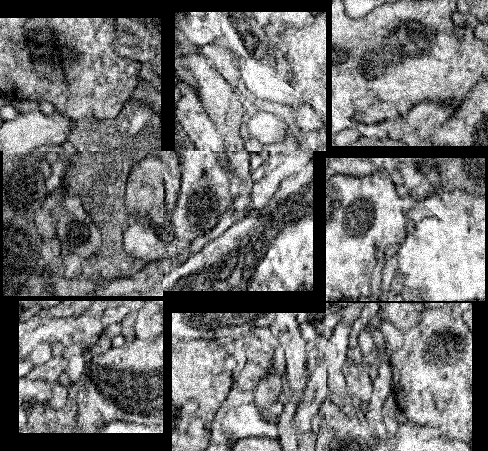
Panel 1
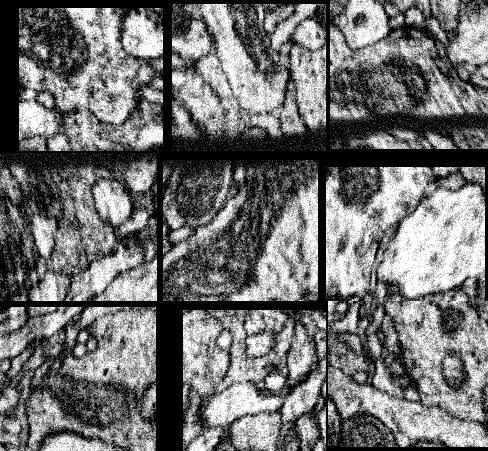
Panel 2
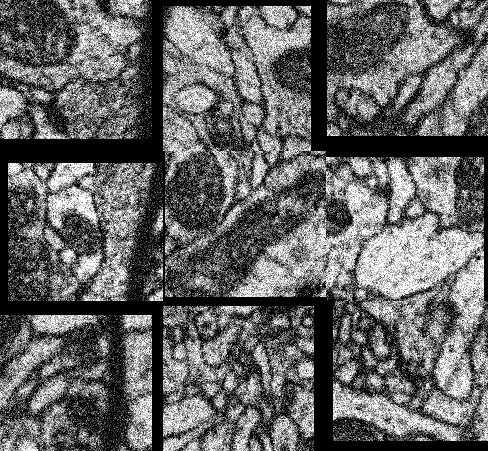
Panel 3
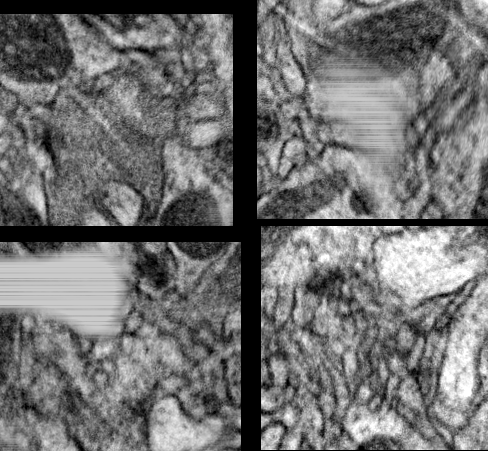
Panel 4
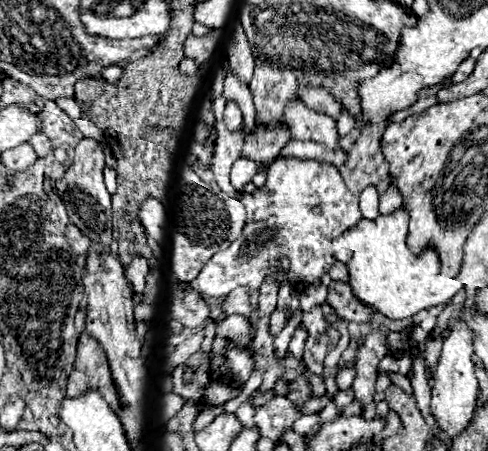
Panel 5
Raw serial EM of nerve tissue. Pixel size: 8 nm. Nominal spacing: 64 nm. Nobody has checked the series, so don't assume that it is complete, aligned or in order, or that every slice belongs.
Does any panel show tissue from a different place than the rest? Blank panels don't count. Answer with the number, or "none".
none

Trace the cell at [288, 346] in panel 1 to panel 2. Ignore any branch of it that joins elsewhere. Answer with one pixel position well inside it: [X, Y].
[300, 356]

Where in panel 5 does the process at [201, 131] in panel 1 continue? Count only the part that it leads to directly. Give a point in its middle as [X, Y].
[207, 212]

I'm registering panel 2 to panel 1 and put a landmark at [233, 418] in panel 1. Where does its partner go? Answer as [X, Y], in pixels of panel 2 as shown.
[229, 398]

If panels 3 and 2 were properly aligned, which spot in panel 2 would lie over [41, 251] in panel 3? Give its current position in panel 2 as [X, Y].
[4, 213]

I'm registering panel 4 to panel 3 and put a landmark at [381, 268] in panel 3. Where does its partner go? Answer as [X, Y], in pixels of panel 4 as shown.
[404, 265]

